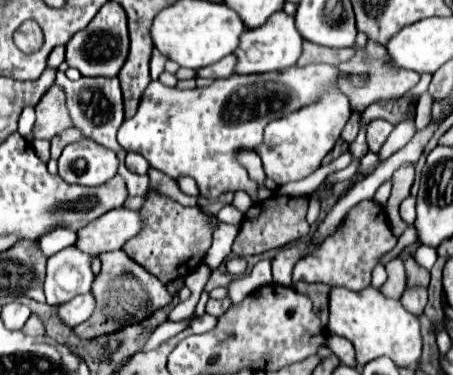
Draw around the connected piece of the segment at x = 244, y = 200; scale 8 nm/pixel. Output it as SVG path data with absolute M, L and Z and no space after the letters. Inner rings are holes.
M236 190L236 192L234 192L234 202L232 202L232 204L234 204L240 212L246 212L254 202L250 200L250 196L248 196L246 192L242 192L242 190L238 192L238 190Z

